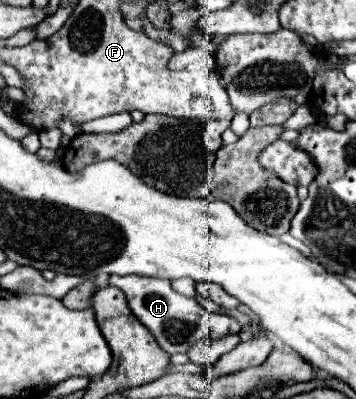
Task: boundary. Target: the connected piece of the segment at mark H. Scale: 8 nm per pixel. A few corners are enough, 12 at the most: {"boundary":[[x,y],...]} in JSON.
{"boundary":[[110,276],[168,354],[242,330],[168,280]]}

